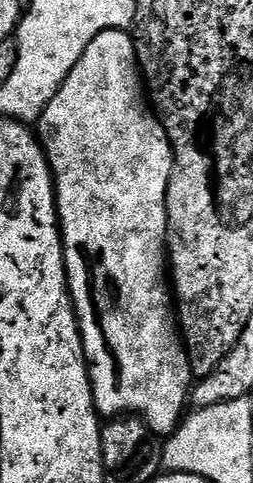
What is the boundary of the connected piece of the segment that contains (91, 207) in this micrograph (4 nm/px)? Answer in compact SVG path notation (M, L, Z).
M106 29L105 31L101 31L101 35L97 35L97 39L93 39L93 43L89 43L89 47L85 47L85 55L81 55L77 67L73 67L73 71L69 71L65 83L59 88L57 95L53 95L49 107L45 107L45 111L39 116L37 136L40 145L43 147L43 153L51 165L51 176L55 179L55 212L59 214L59 232L63 235L63 258L65 259L65 271L67 272L67 290L71 293L71 302L75 305L75 318L79 320L79 330L83 336L83 350L87 356L87 367L91 375L91 390L93 391L93 399L95 400L95 411L107 419L114 419L120 415L141 417L146 421L152 433L156 435L170 435L179 428L185 416L185 410L189 405L189 394L193 388L191 364L187 358L187 351L183 347L180 330L177 328L177 313L173 308L173 289L169 284L169 258L167 255L167 180L171 178L173 158L171 155L171 141L167 137L167 132L164 131L163 125L160 123L159 118L155 116L152 106L145 96L145 85L141 80L139 61L135 58L135 38L128 30Z

